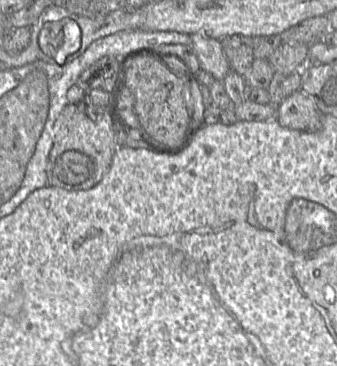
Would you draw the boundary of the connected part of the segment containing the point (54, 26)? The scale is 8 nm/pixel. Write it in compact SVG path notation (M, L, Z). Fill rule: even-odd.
M63 18L45 23L39 34L39 46L56 64L75 59L81 43L81 30L72 20Z

